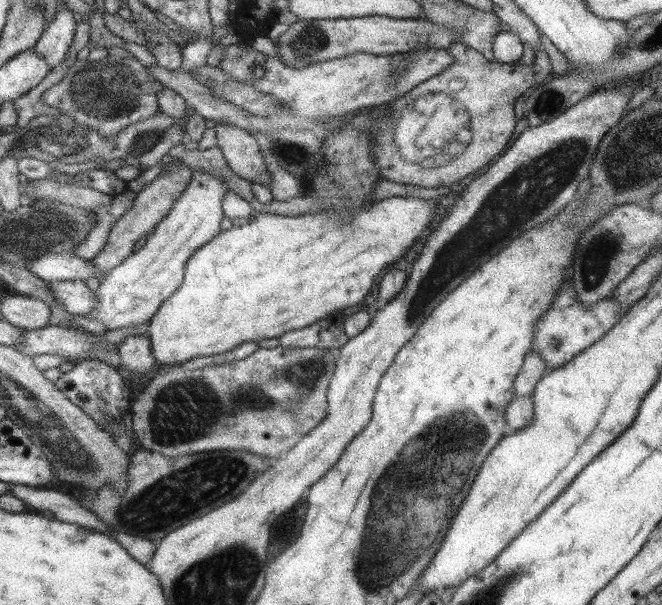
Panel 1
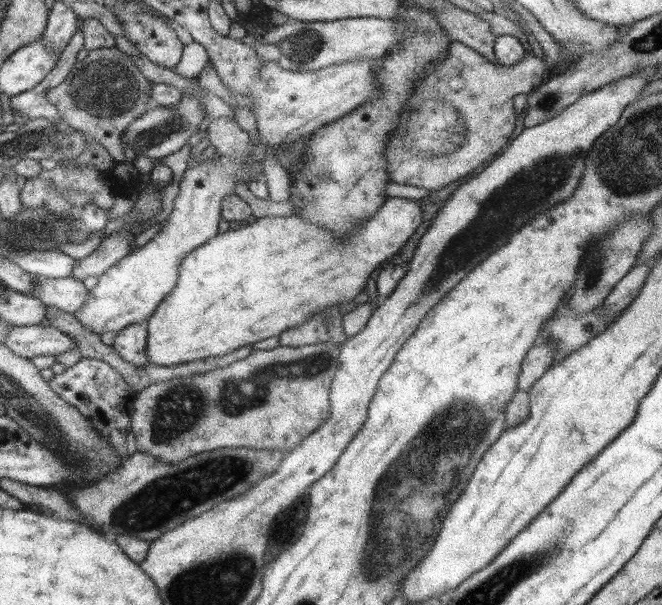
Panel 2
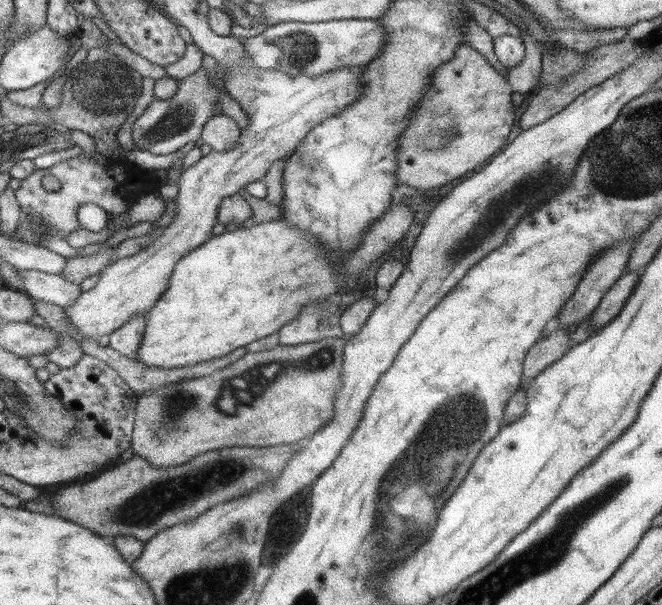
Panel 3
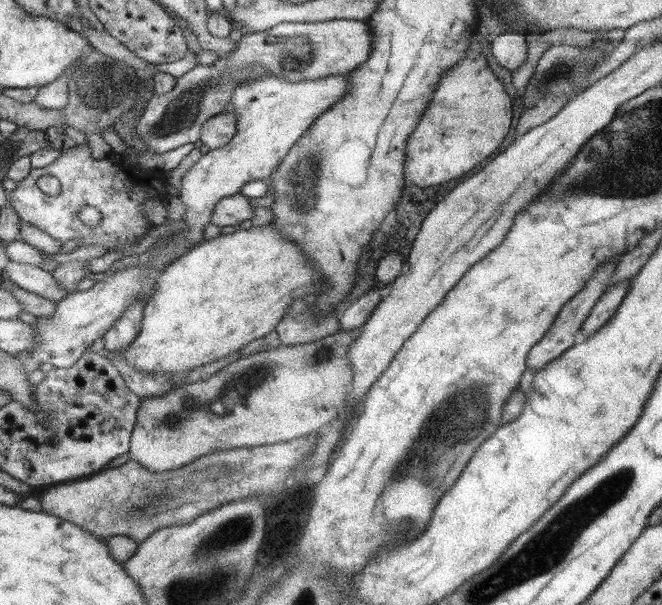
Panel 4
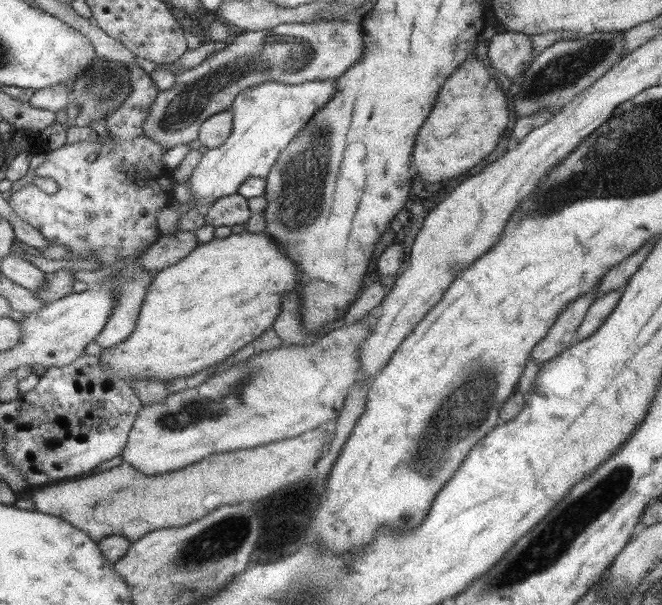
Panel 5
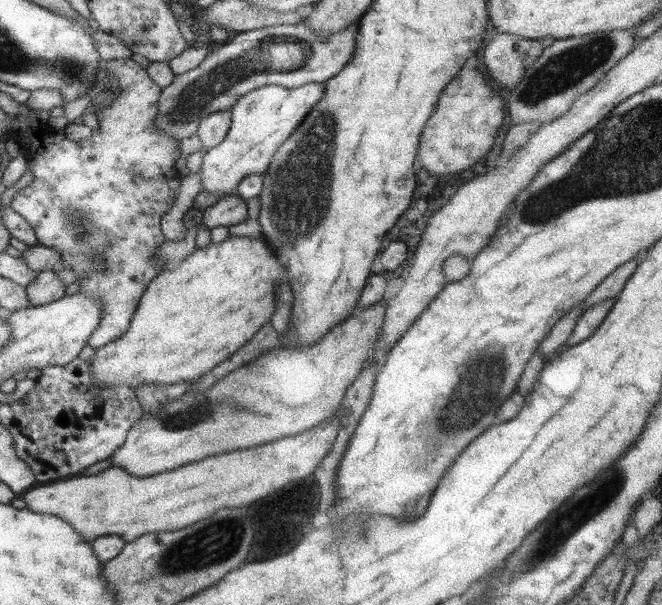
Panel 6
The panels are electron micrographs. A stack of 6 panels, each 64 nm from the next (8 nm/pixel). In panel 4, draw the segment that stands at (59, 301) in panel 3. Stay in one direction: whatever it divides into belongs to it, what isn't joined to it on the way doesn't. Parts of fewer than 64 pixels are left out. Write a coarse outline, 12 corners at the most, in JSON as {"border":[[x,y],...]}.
{"border":[[7,260],[4,276],[52,300],[66,291],[49,271]]}

